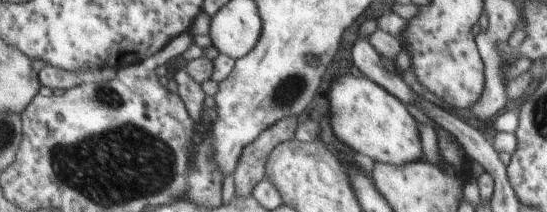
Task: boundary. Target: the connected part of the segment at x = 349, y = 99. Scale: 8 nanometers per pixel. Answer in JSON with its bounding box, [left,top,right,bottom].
[328,73,422,166]

